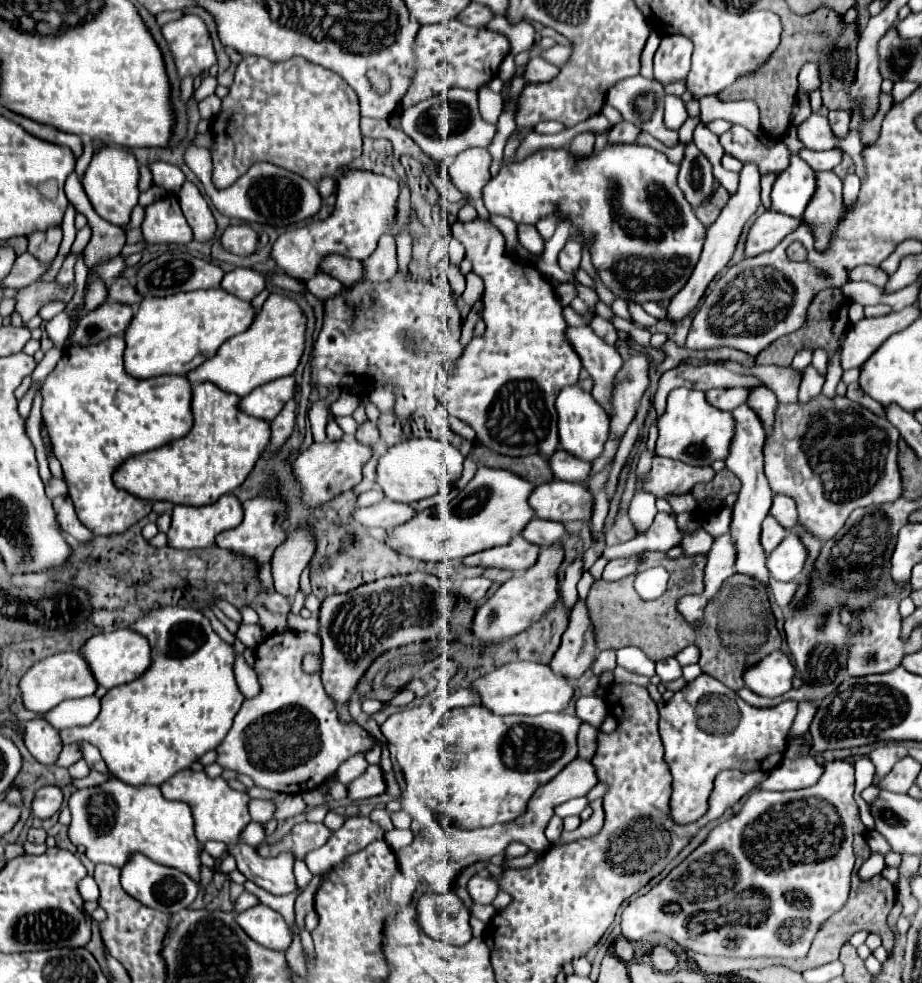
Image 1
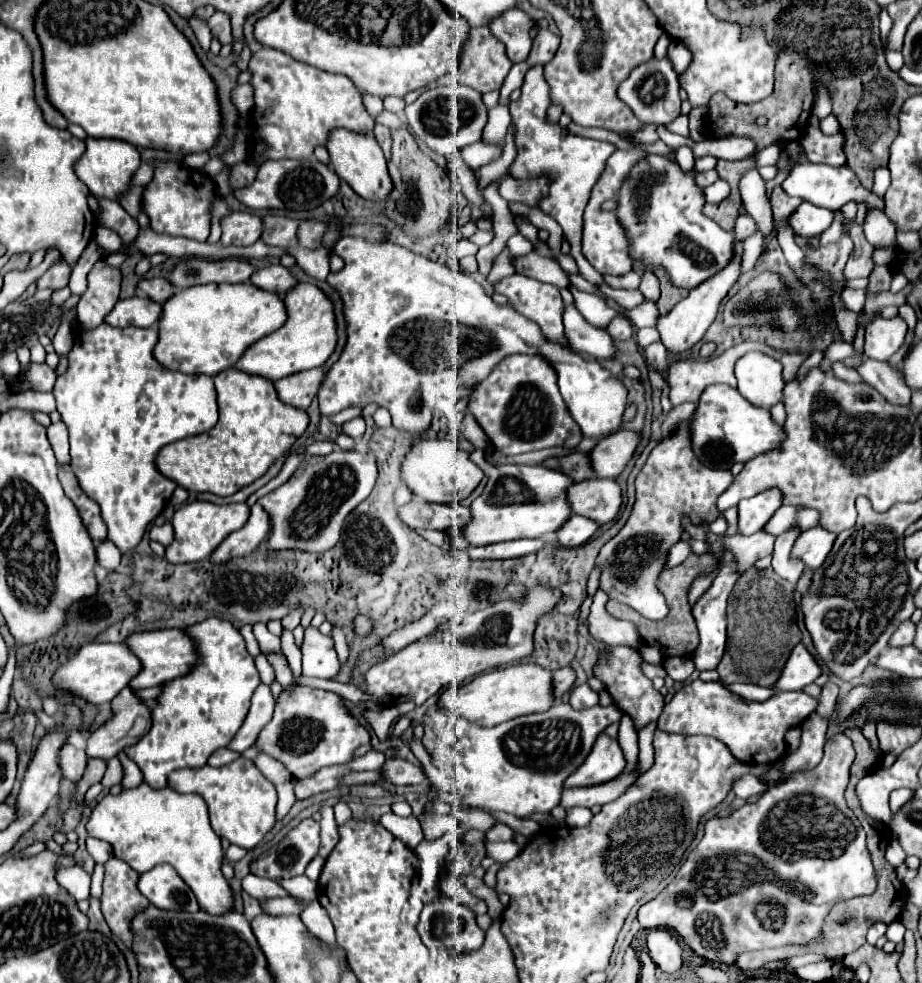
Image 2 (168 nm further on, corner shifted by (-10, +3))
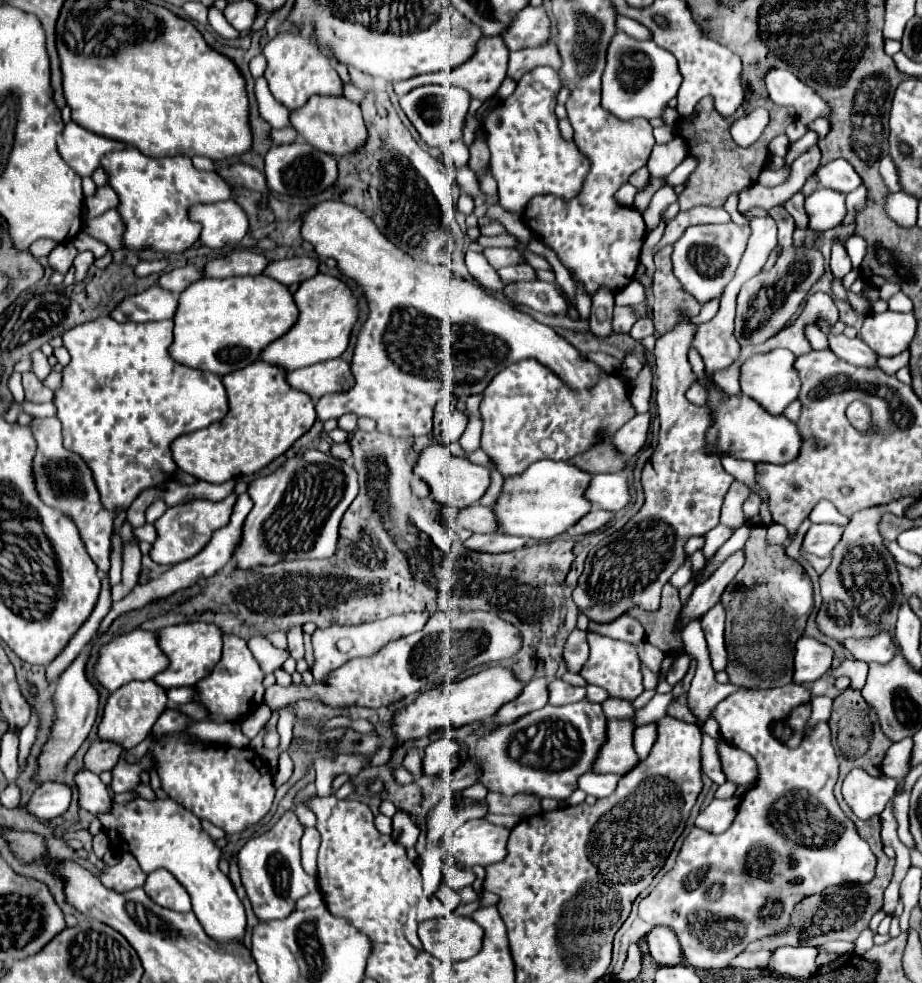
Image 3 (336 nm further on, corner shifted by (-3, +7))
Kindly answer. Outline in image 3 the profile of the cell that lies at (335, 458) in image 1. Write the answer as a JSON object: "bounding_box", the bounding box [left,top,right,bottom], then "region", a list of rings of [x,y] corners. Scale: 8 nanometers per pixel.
{"bounding_box":[233,449,359,569],"region":[[[317,449],[287,459],[267,477],[253,479],[247,487],[247,495],[255,505],[245,519],[241,539],[233,553],[235,567],[253,569],[257,565],[327,559],[335,555],[341,517],[357,497],[357,491],[359,483],[355,469]]]}

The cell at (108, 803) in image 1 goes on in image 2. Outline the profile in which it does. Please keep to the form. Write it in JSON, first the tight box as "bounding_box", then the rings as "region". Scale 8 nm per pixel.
{"bounding_box":[86,783,232,913],"region":[[[140,783],[134,789],[122,789],[120,795],[104,795],[92,809],[86,823],[90,837],[108,841],[114,857],[126,861],[134,871],[144,873],[158,863],[168,863],[190,885],[200,907],[208,913],[226,913],[232,909],[232,891],[220,871],[224,851],[220,837],[210,827],[208,807],[200,795],[182,795],[170,787],[152,789]]]}

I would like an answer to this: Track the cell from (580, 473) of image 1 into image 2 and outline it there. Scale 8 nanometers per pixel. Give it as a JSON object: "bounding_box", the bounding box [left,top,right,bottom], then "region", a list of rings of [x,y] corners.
{"bounding_box":[588,431,640,479],"region":[[[618,431],[612,437],[600,441],[588,453],[594,477],[616,479],[624,471],[638,443],[640,443],[640,433],[636,431]]]}

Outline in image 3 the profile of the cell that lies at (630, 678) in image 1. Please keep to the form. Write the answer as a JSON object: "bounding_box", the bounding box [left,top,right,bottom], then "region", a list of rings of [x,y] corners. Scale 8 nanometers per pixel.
{"bounding_box":[637,641,665,673],"region":[[[643,641],[643,643],[637,645],[637,653],[639,653],[639,659],[641,659],[651,671],[657,673],[657,667],[659,667],[659,663],[661,663],[661,657],[665,657],[665,653],[659,651],[657,647],[649,645],[647,641]]]}

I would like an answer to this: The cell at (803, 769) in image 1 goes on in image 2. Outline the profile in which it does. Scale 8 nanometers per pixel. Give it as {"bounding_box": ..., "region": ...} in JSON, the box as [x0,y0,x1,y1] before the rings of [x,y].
{"bounding_box":[732,775,768,799],"region":[[[744,775],[732,787],[736,797],[742,797],[742,799],[748,799],[748,797],[754,797],[754,795],[762,795],[766,789],[768,789],[768,783],[764,783],[762,779],[758,779],[754,775]]]}

